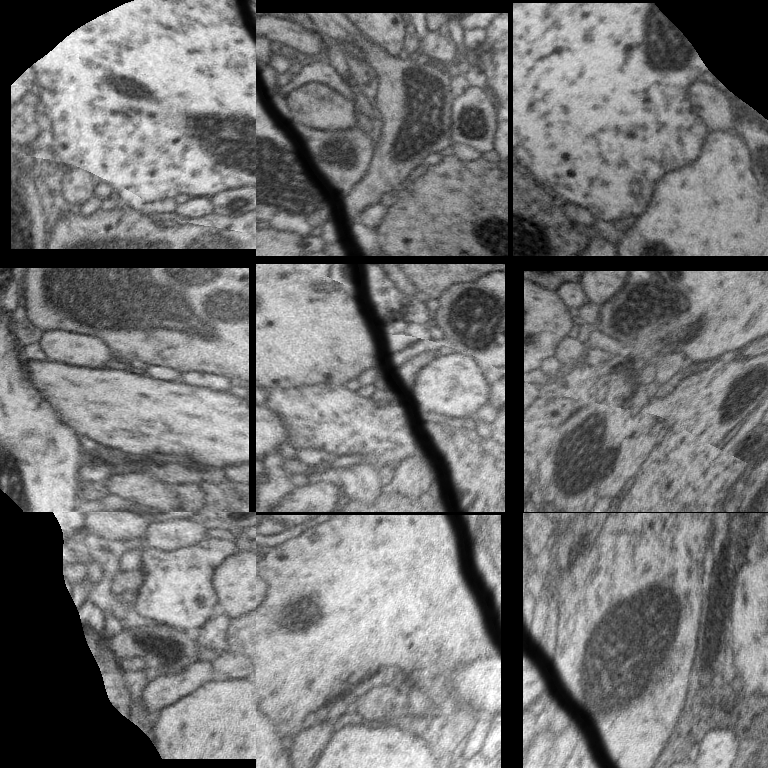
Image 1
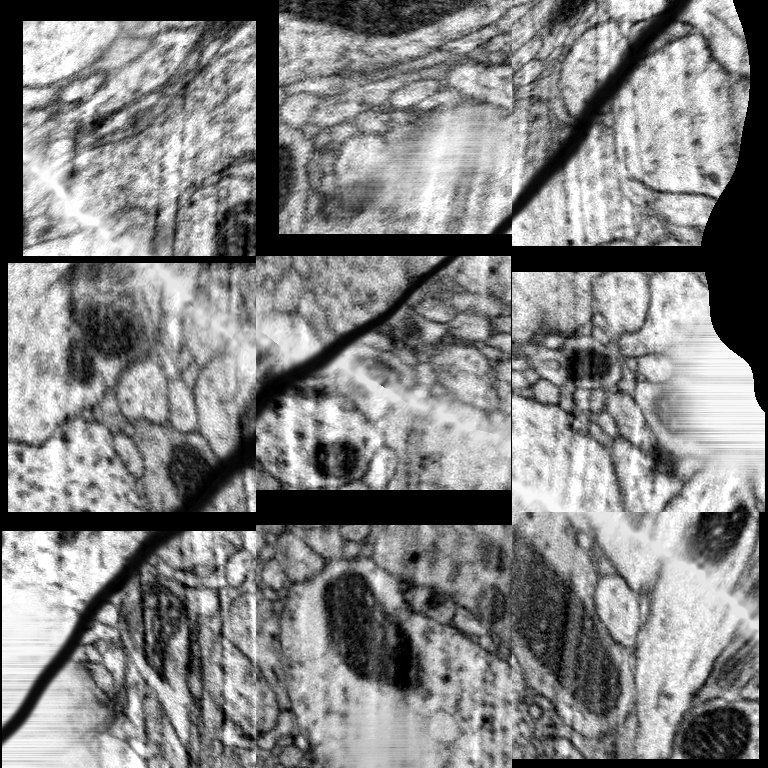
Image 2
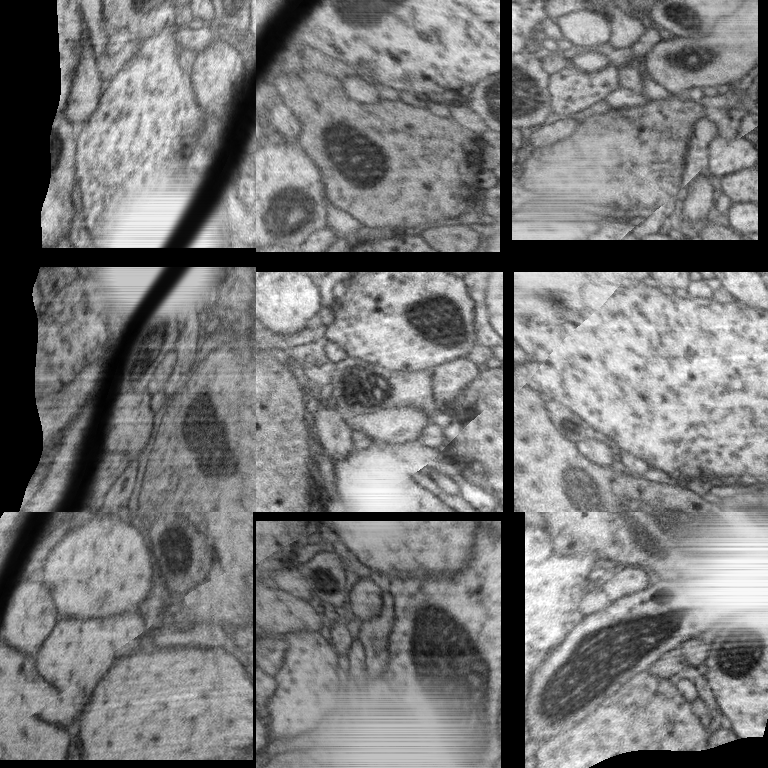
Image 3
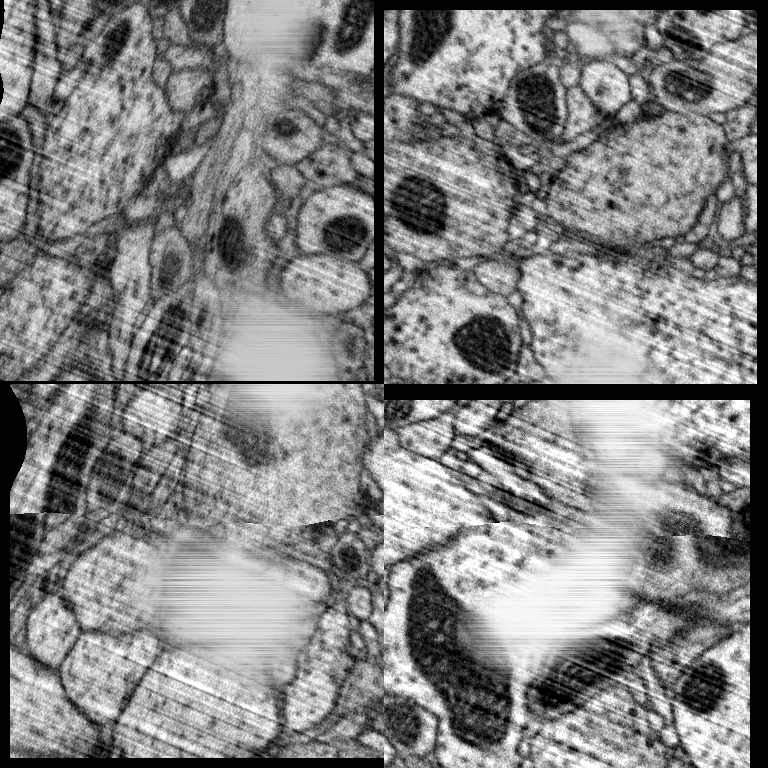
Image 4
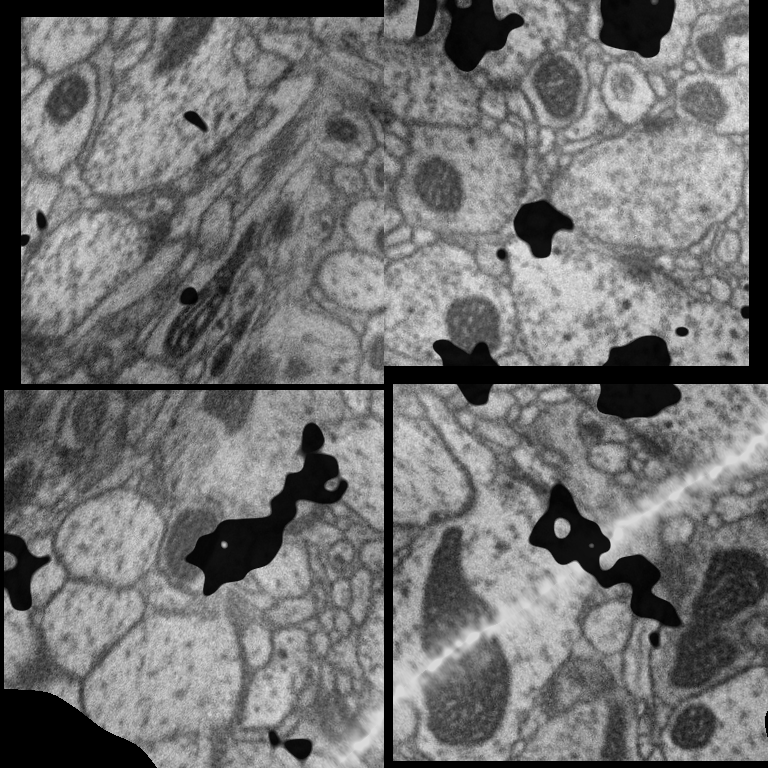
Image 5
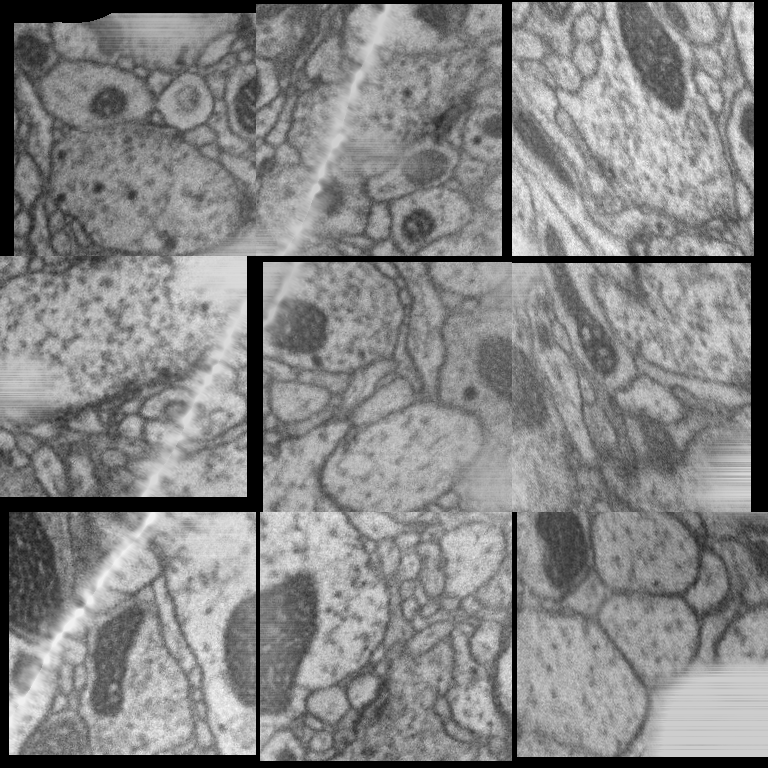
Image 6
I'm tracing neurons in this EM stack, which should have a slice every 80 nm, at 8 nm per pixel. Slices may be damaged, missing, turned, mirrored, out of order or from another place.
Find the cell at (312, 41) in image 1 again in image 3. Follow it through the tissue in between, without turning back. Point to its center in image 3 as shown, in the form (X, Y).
(746, 286)

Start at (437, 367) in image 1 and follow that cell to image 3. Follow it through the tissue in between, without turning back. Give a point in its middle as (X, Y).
(284, 302)

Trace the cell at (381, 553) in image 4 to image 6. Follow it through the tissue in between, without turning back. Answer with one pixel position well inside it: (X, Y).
(373, 524)

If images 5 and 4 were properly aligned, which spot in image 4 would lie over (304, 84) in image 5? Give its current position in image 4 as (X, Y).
(236, 91)

